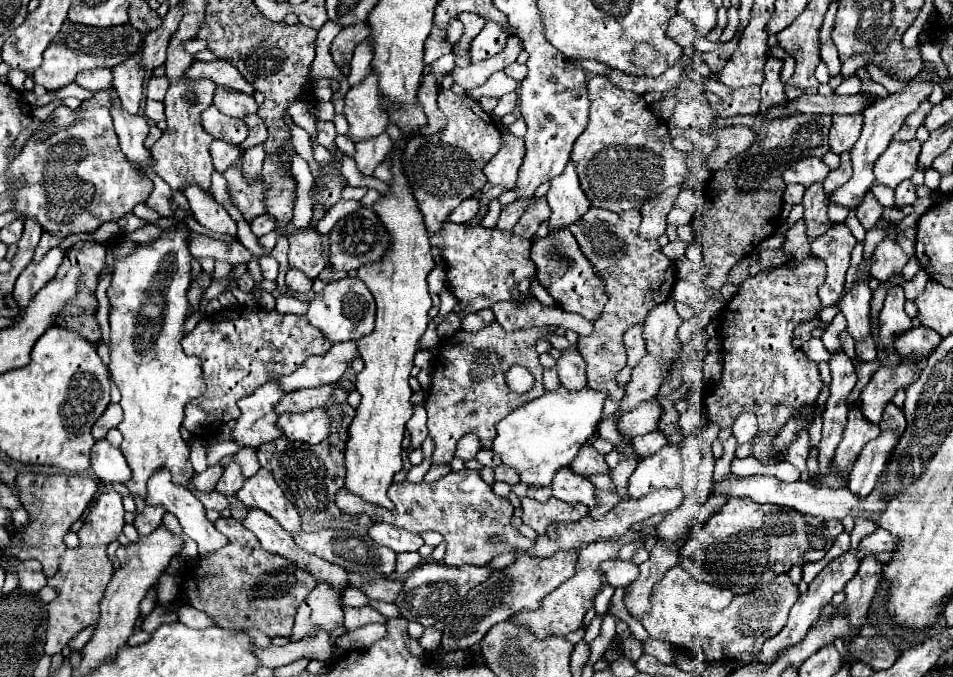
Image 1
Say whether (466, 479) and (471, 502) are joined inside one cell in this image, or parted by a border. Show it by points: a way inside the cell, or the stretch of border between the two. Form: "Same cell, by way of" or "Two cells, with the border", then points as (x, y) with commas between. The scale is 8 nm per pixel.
Same cell, by way of (477, 496)

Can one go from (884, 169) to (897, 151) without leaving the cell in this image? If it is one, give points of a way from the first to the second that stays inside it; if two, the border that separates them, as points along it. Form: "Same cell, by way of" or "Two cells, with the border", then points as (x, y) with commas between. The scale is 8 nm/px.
Same cell, by way of (889, 157)

